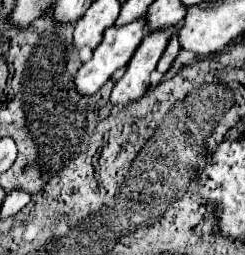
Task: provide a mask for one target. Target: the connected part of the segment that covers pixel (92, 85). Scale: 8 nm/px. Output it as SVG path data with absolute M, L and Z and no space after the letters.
M137 19L123 27L109 27L101 45L93 51L91 61L83 63L75 75L79 95L95 95L117 69L125 67L145 37L145 19Z

